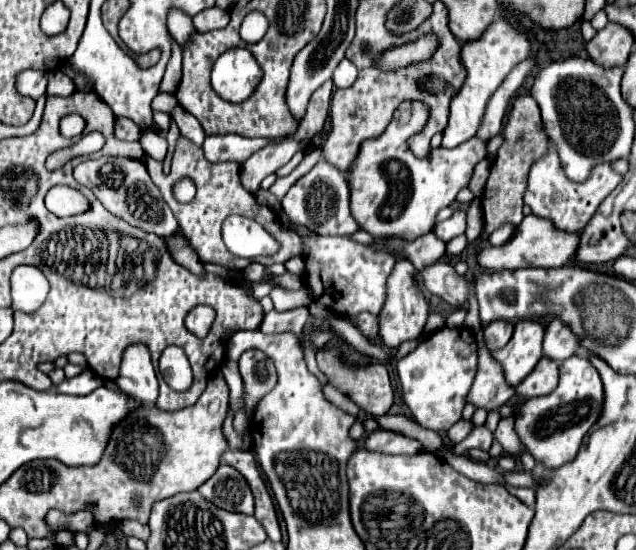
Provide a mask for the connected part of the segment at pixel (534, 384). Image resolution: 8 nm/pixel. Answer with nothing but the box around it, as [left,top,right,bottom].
[515,358,559,400]

